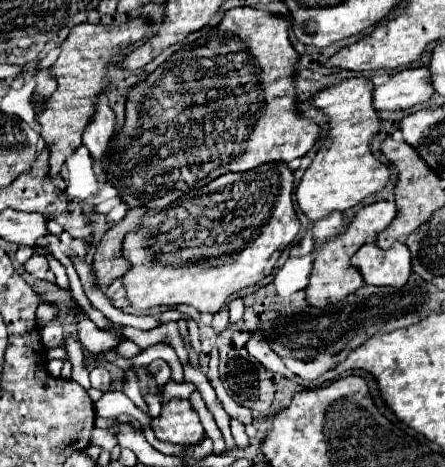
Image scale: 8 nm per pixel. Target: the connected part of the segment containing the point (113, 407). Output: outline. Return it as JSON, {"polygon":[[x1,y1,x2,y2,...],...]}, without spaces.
{"polygon":[[105,392,99,402,95,402,95,414,105,418,117,418,121,414,129,414,139,420,141,426,149,426,151,418,139,410,123,392]]}

